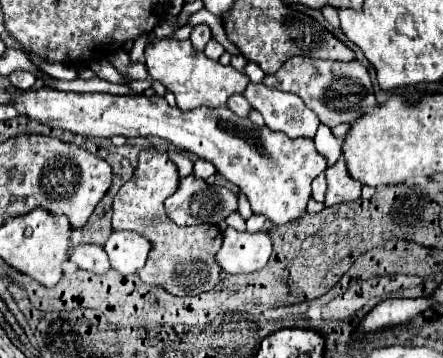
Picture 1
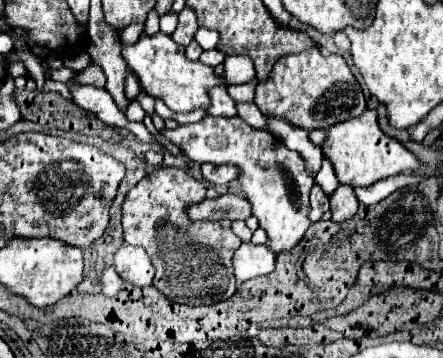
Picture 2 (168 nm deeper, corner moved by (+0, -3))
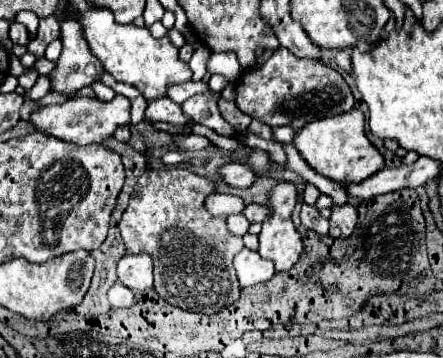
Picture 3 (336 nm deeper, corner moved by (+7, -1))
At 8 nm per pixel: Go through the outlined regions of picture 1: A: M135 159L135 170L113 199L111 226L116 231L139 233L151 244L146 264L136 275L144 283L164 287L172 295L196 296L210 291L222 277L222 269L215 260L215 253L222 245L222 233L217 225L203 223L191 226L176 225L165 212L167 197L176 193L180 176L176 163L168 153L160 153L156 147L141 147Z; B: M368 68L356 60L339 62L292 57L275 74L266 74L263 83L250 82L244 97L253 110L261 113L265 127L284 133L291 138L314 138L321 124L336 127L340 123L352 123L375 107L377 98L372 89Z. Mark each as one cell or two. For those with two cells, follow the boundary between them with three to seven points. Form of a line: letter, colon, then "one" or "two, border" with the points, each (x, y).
A: one
B: two, border (262, 84), (294, 92), (317, 116), (321, 123)

